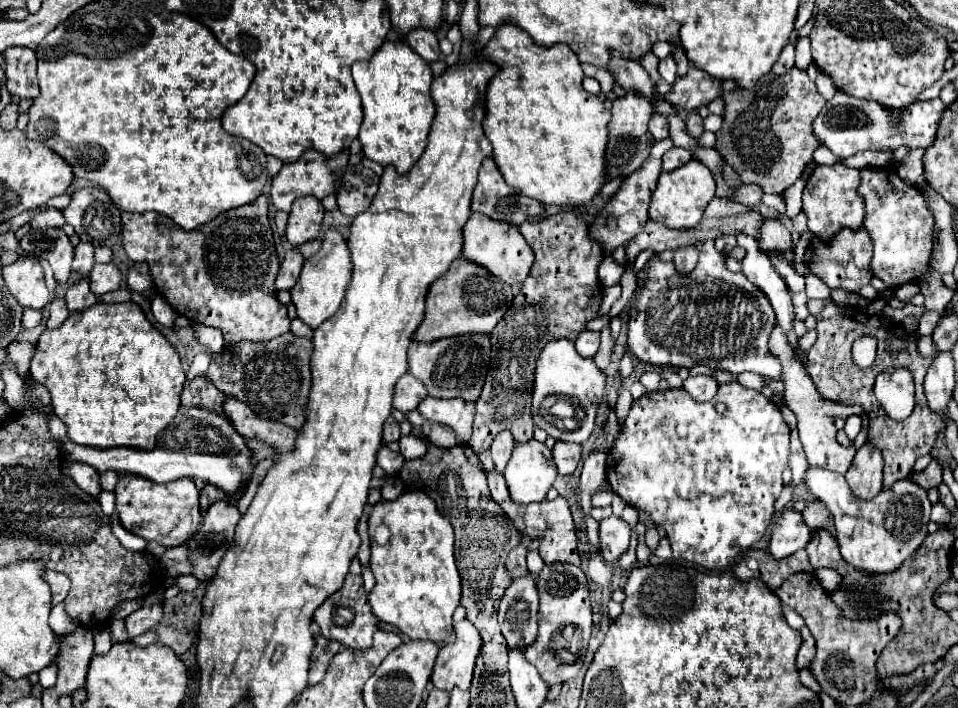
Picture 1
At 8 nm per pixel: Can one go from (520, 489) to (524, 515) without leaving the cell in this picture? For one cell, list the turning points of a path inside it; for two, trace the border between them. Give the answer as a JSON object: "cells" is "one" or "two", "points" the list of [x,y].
{"cells":"two","points":[[503,473],[508,488],[508,493],[510,493],[510,497],[512,498],[513,502],[516,502],[520,505],[529,505],[546,499]]}

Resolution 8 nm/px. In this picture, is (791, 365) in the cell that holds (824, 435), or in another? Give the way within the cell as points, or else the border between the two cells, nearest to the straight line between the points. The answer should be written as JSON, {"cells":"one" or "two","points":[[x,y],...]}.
{"cells":"one","points":[[808,400]]}

